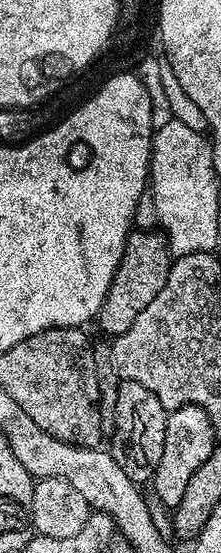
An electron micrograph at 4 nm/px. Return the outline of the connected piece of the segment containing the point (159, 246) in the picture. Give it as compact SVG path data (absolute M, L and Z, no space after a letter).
M133 231L128 234L128 242L122 251L122 259L118 263L118 271L110 283L110 291L102 303L98 314L100 329L109 338L114 339L126 331L130 331L130 323L146 311L146 307L154 300L154 295L162 291L168 282L168 272L172 266L173 258L168 252L168 243L163 232L139 233Z

